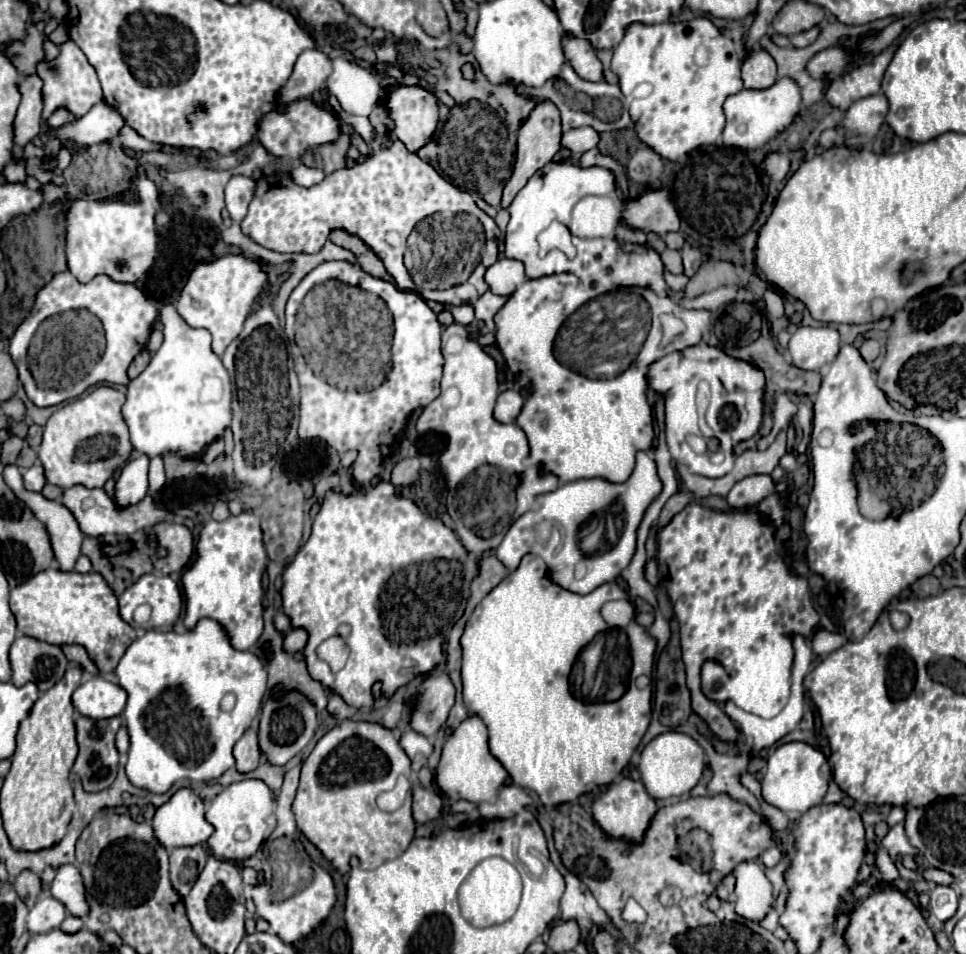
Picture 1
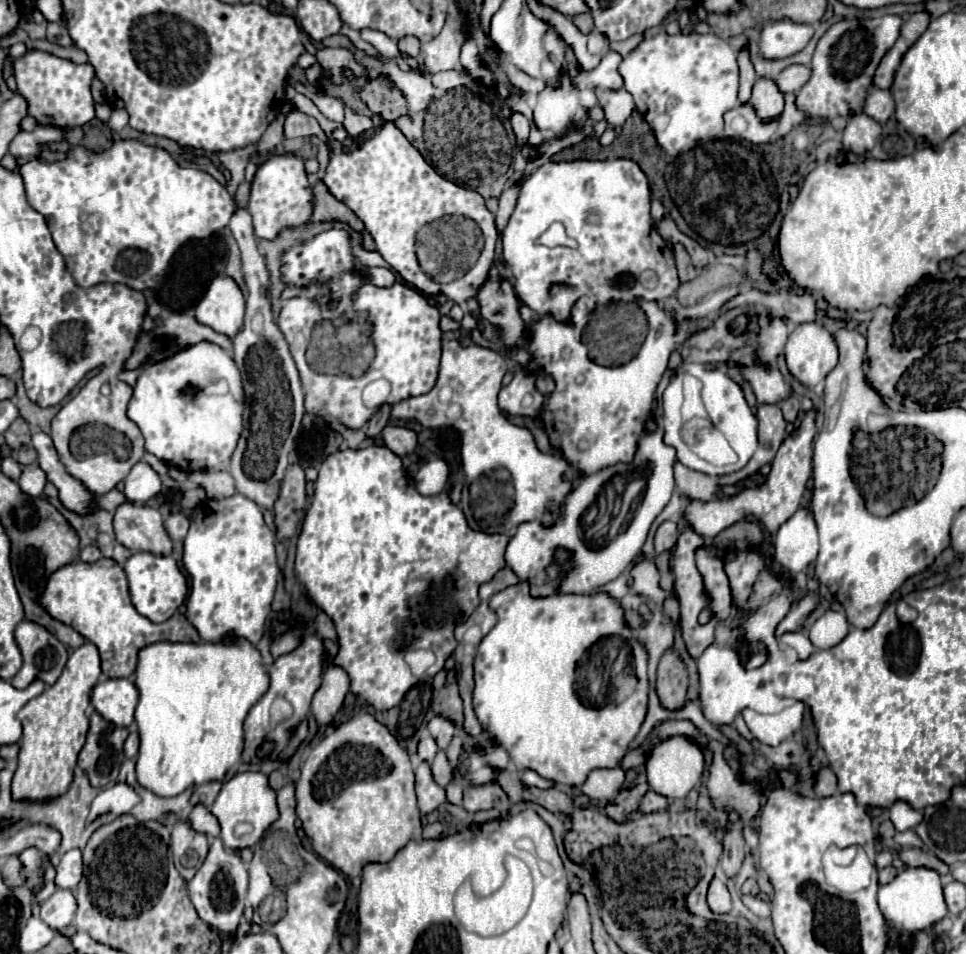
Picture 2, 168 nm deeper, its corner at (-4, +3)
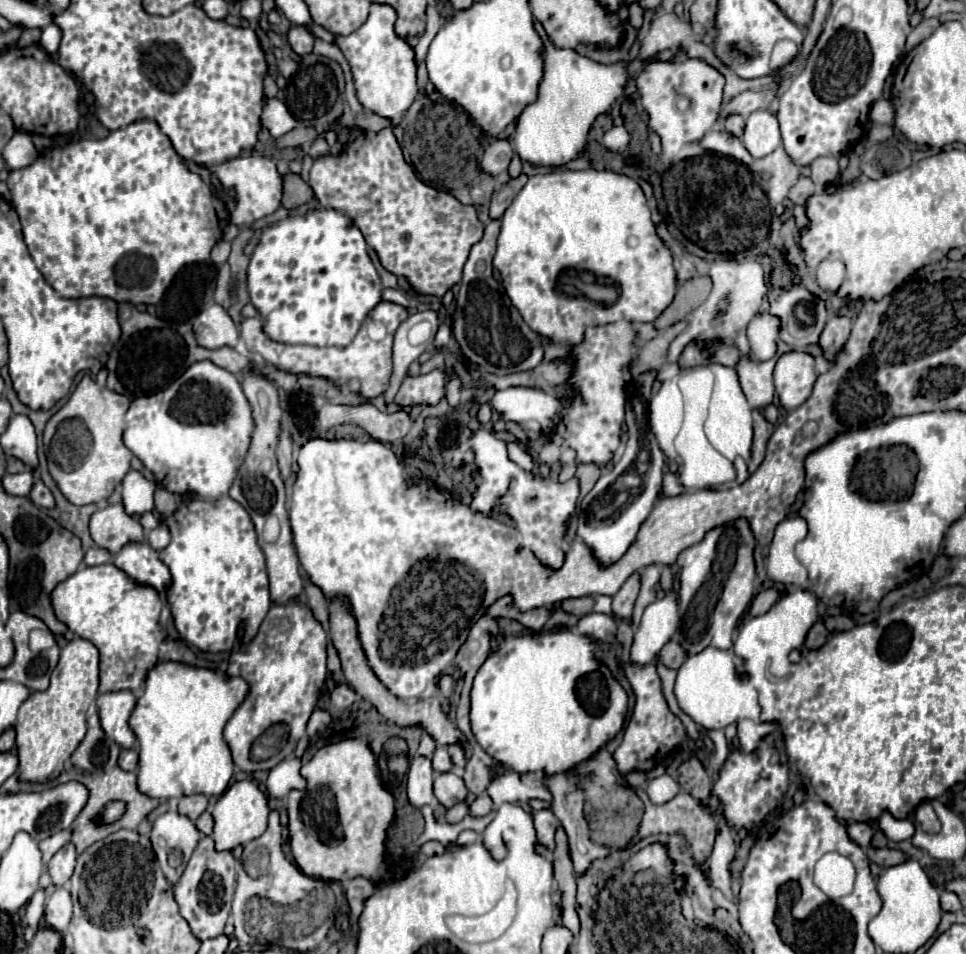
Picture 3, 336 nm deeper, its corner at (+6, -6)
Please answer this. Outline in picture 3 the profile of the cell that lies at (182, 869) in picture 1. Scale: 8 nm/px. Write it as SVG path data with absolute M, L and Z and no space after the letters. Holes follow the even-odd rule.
M166 812L154 822L150 838L166 880L176 884L200 840L200 832L190 818Z

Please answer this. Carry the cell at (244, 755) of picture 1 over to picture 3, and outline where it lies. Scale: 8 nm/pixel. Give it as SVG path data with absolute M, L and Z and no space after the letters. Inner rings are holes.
M290 602L286 606L272 606L268 616L264 618L256 638L242 650L240 646L234 646L234 652L228 660L228 676L240 676L246 682L250 682L250 692L246 696L246 700L242 702L242 706L234 712L234 716L228 720L226 728L224 728L224 740L230 746L234 764L242 770L260 770L260 762L252 762L250 760L250 748L254 740L266 732L270 726L274 724L286 724L292 728L304 728L304 734L298 738L298 741L306 735L306 726L320 694L326 690L324 680L326 680L326 644L328 644L328 636L324 632L324 628L316 622L316 618L312 616L310 608L304 602Z

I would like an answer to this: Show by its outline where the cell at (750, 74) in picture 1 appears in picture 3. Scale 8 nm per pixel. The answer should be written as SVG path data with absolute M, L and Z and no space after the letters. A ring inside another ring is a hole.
M770 110L752 112L746 120L742 142L754 158L762 158L774 152L782 142L776 116Z

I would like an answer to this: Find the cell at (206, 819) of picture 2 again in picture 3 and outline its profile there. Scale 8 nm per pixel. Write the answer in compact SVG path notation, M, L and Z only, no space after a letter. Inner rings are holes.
M204 812L204 814L196 820L196 828L198 828L198 832L204 834L204 836L212 834L212 826L214 826L214 820L212 820L210 812Z

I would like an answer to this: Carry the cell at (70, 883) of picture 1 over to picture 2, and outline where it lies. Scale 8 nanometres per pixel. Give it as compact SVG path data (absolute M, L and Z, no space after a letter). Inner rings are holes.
M70 849L62 855L60 865L56 867L56 885L62 889L76 889L78 881L82 879L82 851Z

